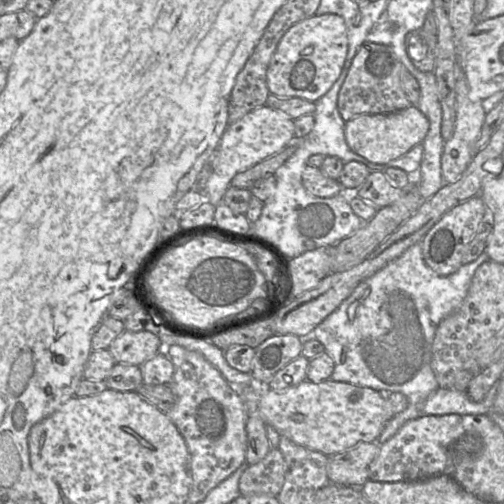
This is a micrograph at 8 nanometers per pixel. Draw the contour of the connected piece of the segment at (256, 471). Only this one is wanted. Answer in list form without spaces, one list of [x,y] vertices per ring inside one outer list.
[[[271,448],[258,463],[249,465],[239,479],[241,495],[267,494],[277,496],[287,472],[287,464],[280,449]]]

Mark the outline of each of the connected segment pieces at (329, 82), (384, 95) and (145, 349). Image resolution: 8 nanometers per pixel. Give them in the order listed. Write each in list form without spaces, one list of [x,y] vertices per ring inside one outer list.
[[[313,15],[294,24],[279,41],[268,66],[269,93],[281,98],[317,102],[339,78],[347,52],[347,27],[341,16]]]
[[[364,42],[354,56],[338,93],[337,105],[341,118],[347,122],[358,115],[391,114],[411,106],[401,87],[402,67],[390,47]]]
[[[124,331],[107,348],[116,363],[141,366],[161,351],[161,340],[148,331]]]

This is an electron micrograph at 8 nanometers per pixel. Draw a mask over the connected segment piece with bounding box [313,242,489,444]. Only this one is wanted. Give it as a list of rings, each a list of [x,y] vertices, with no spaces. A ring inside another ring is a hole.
[[[418,242],[362,281],[337,309],[313,330],[315,339],[323,344],[325,352],[334,362],[334,370],[330,376],[332,381],[369,387],[378,392],[400,392],[408,399],[407,408],[386,423],[377,439],[378,444],[390,439],[407,421],[422,415],[424,401],[439,388],[431,368],[432,346],[437,327],[443,319],[461,306],[476,269],[488,260],[488,255],[483,252],[476,260],[462,265],[455,273],[439,276],[425,264],[421,243]]]

